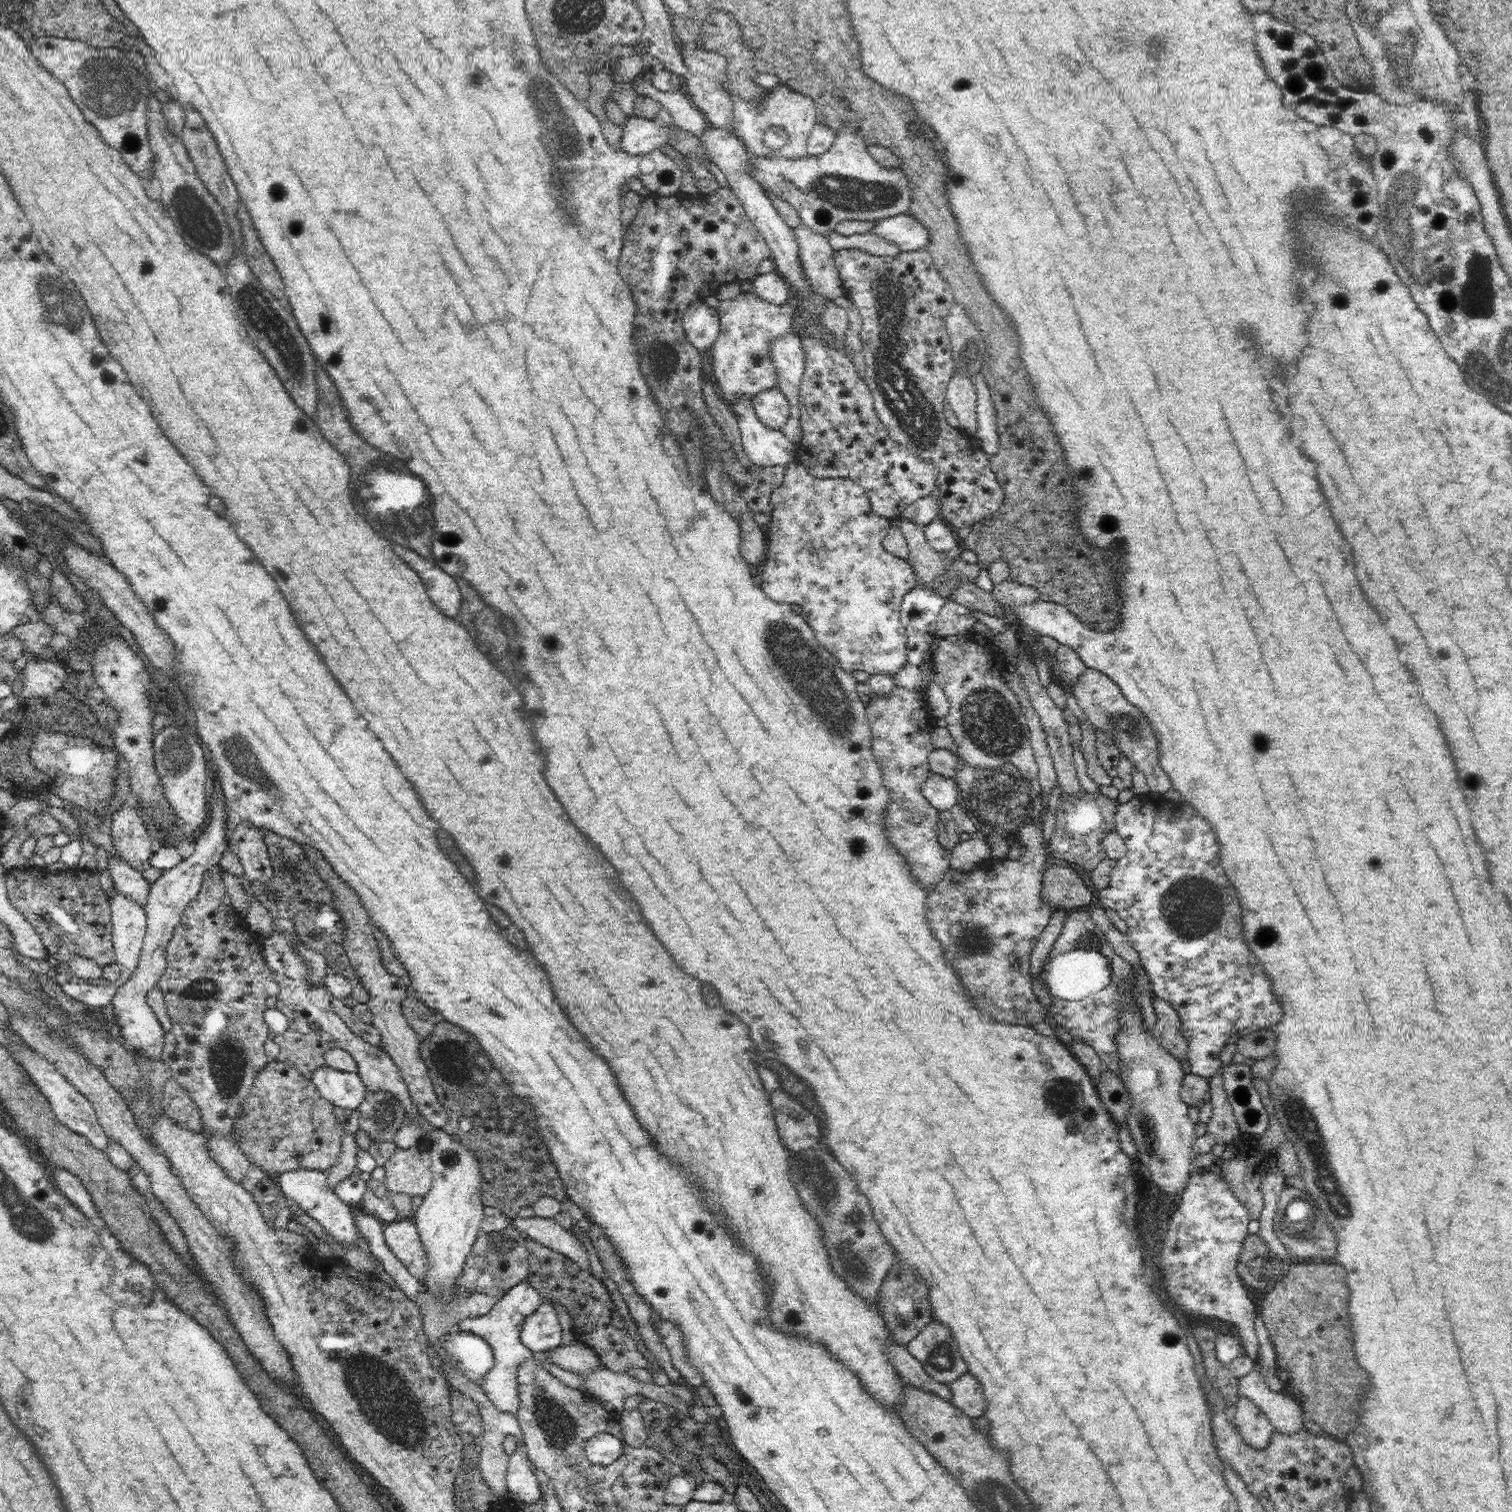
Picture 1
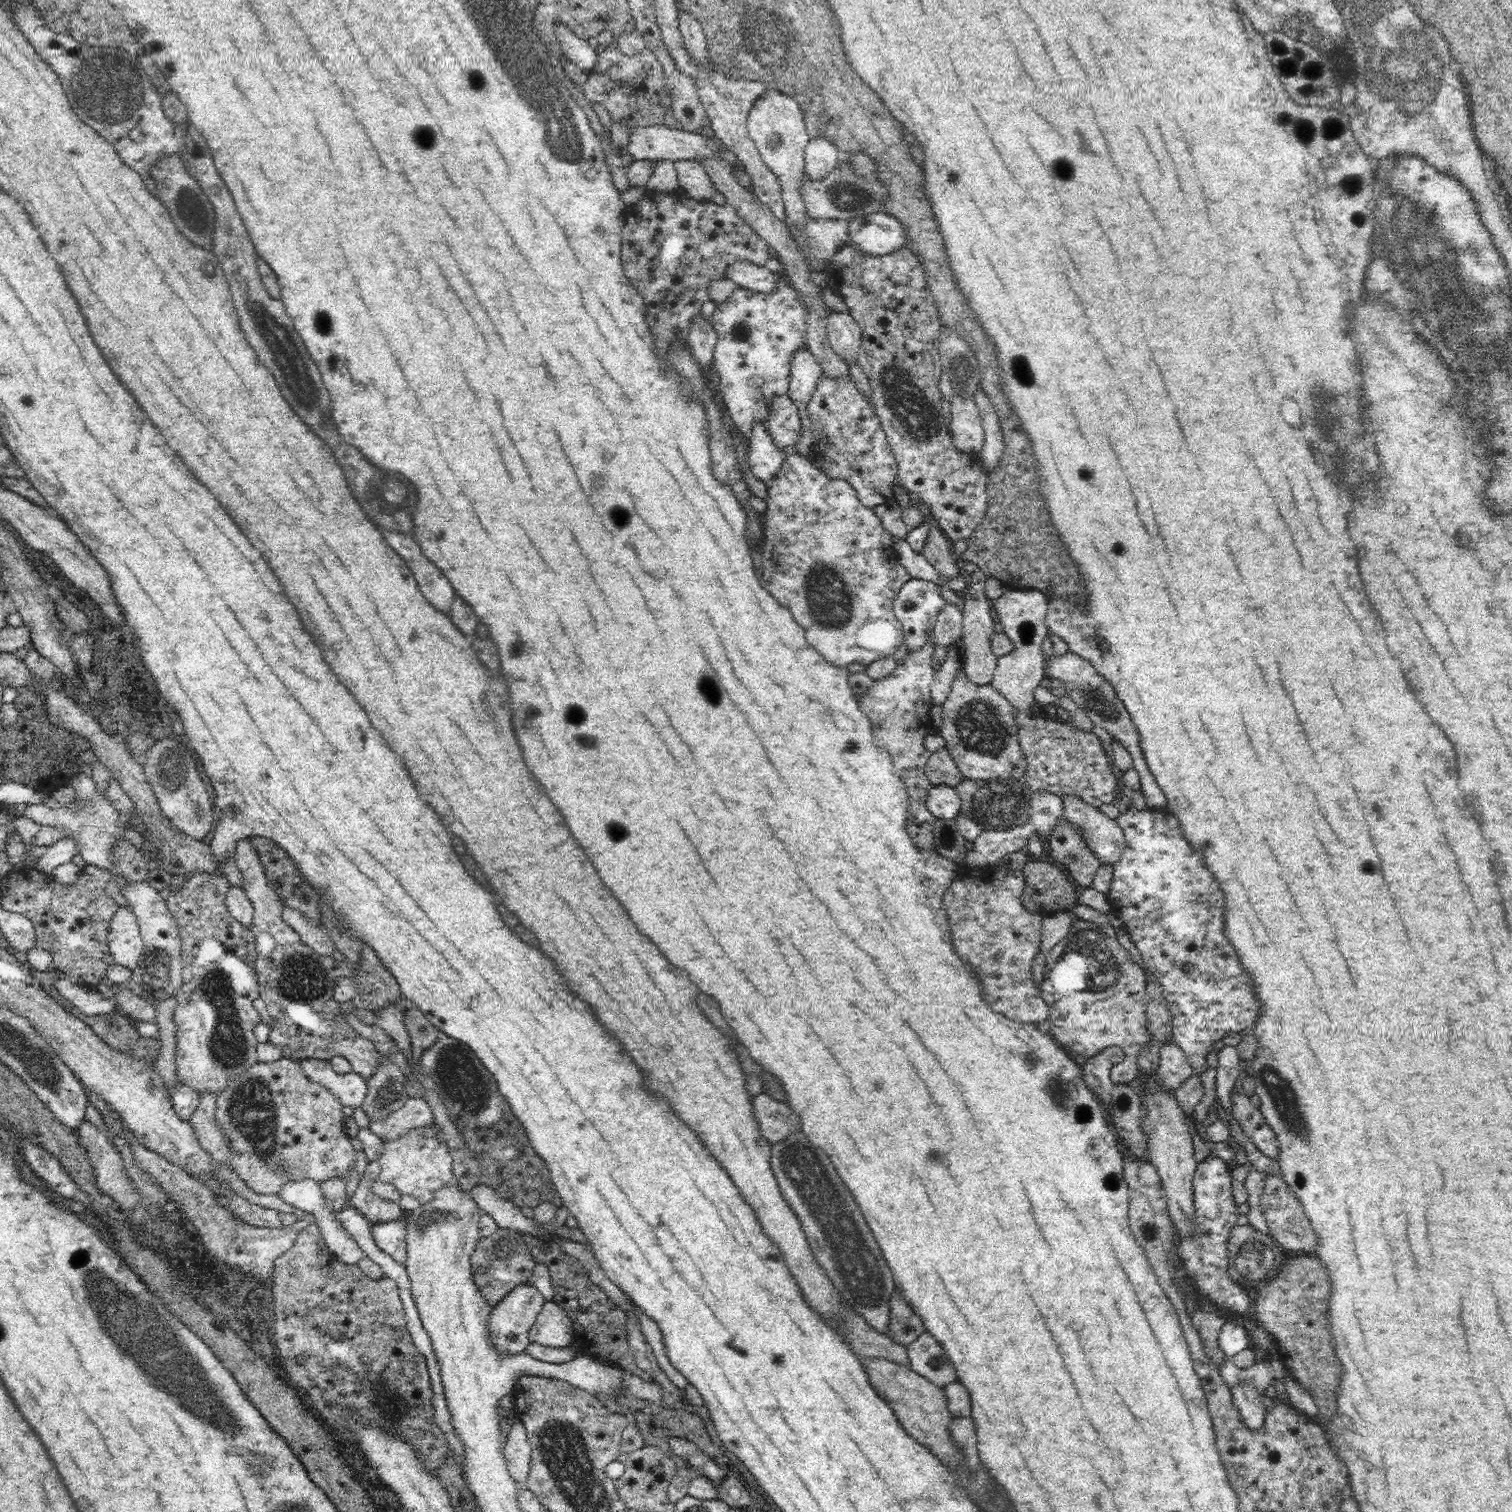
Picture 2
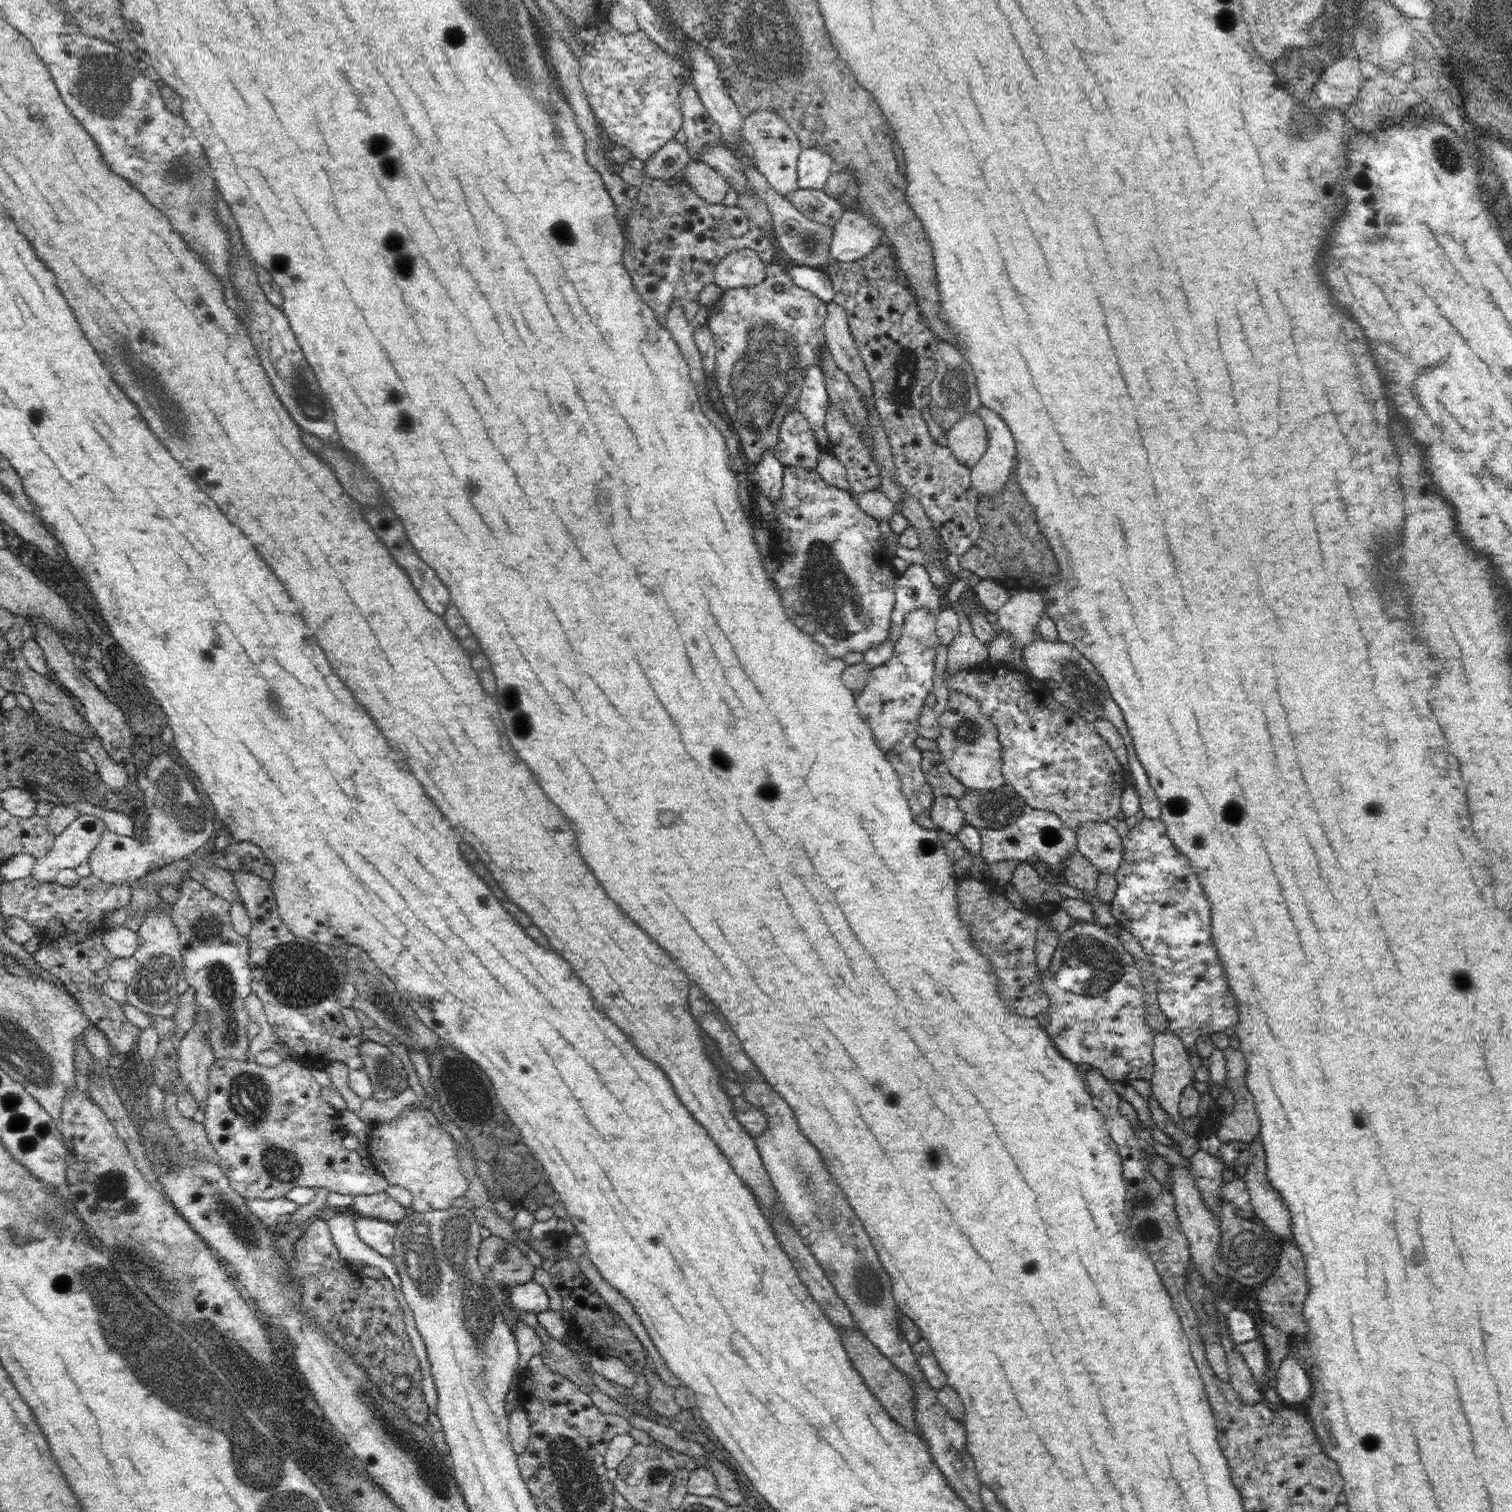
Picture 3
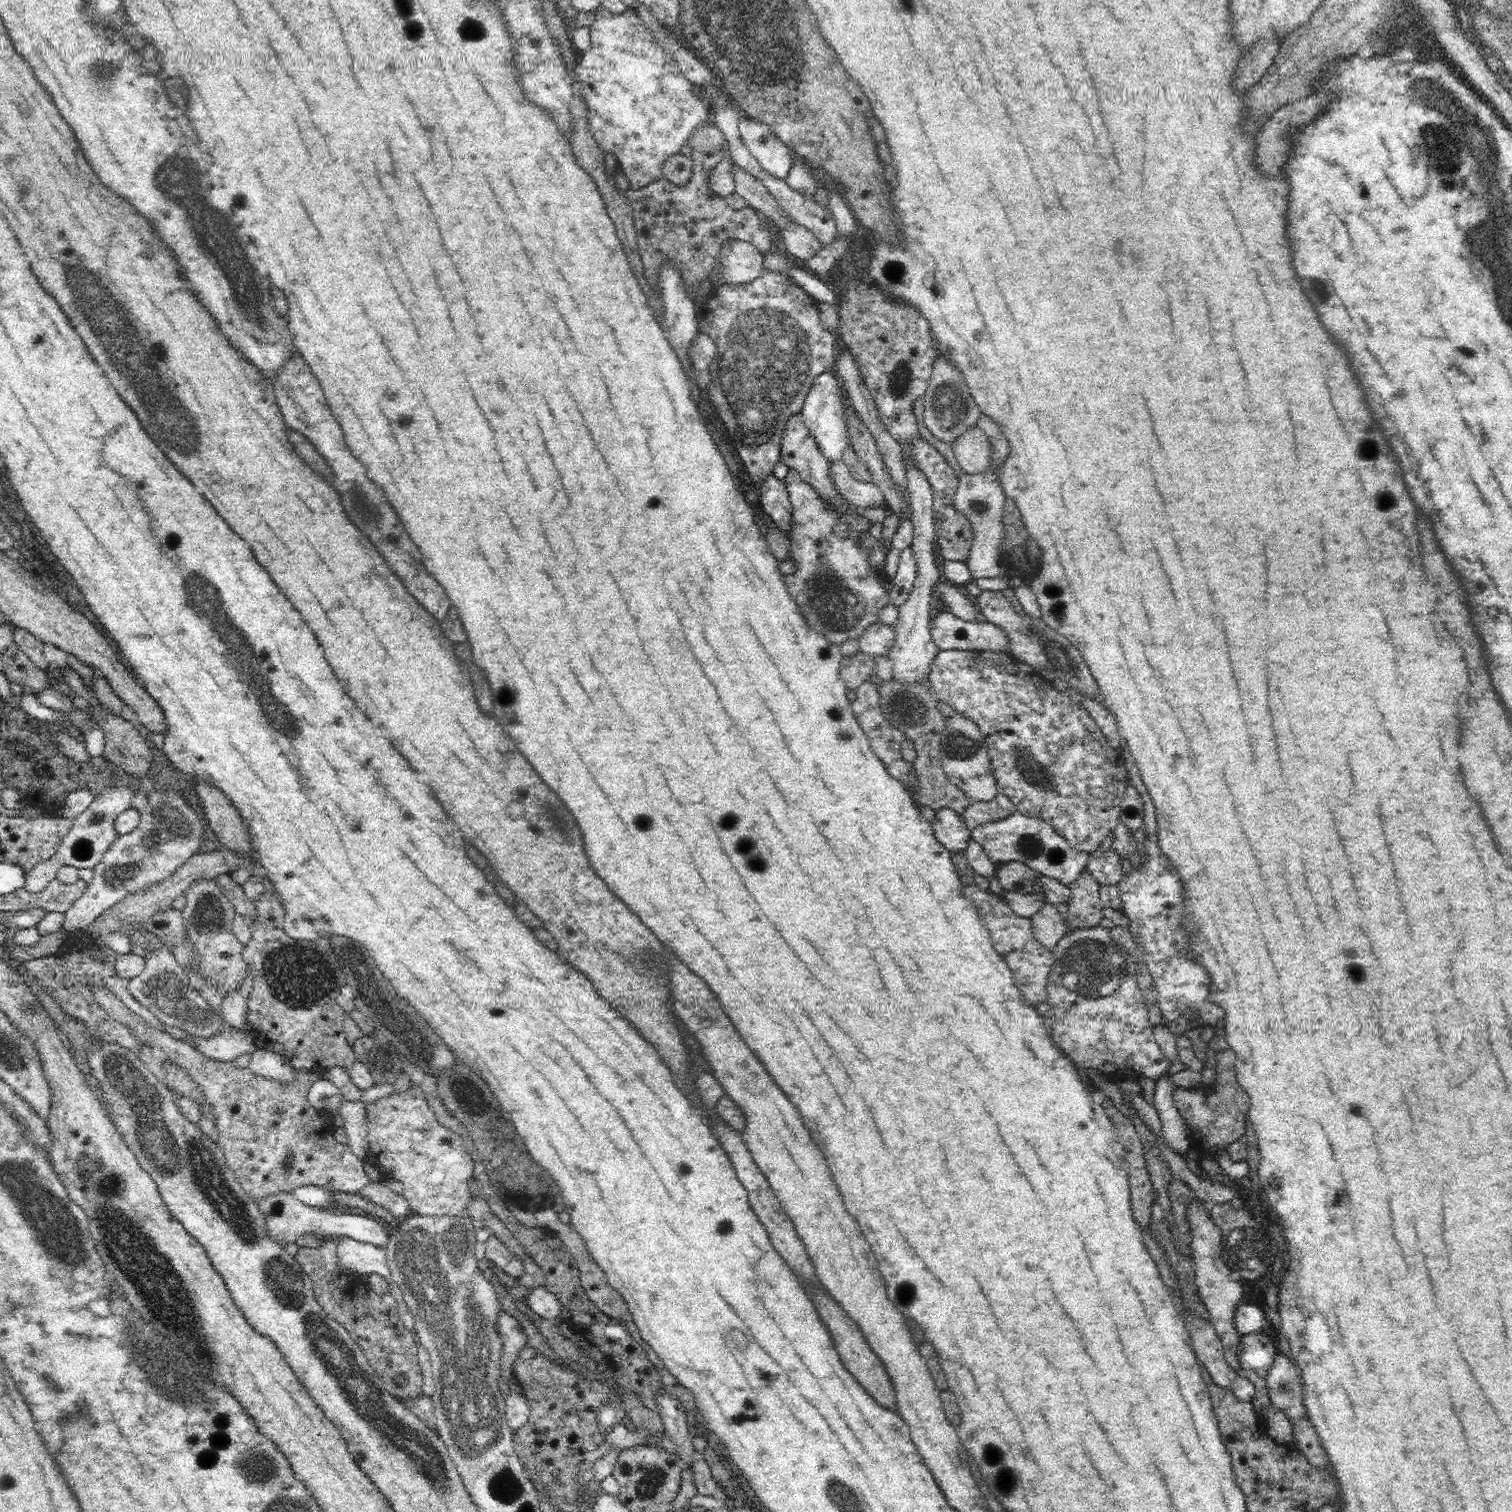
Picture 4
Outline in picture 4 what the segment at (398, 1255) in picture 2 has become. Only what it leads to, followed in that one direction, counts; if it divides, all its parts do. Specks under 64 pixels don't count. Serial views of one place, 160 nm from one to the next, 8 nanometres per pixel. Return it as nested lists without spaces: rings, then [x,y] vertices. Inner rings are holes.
[[[277,1192],[254,1201],[265,1216],[267,1233],[281,1245],[295,1243],[296,1239],[304,1234],[315,1234],[320,1239],[348,1236],[363,1243],[385,1248],[392,1230],[378,1218],[372,1219],[358,1214],[335,1214],[331,1208],[306,1205],[288,1192]]]

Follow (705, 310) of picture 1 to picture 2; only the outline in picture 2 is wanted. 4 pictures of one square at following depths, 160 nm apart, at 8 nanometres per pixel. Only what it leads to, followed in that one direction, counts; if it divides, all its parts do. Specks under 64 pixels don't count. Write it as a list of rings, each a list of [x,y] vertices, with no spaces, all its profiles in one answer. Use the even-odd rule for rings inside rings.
[[[698,313],[692,320],[688,332],[688,344],[694,362],[702,368],[710,367],[714,361],[714,352],[718,333],[710,321],[710,315]]]

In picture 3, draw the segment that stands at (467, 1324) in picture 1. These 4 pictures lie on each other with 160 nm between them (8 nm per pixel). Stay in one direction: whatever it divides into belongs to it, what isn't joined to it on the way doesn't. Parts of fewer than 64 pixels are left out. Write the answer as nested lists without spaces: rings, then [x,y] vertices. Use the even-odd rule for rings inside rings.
[[[531,1279],[524,1284],[520,1284],[516,1287],[509,1288],[510,1300],[512,1304],[511,1313],[508,1316],[510,1319],[509,1326],[512,1324],[512,1328],[520,1321],[520,1314],[522,1312],[534,1312],[536,1315],[549,1310],[549,1297],[546,1290],[538,1284],[534,1279]]]

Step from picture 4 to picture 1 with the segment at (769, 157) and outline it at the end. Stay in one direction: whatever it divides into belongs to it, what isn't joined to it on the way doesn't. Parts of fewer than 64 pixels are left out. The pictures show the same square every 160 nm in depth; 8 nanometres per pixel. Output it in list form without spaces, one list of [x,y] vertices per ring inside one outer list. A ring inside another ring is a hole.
[[[778,83],[776,87],[767,91],[759,103],[756,101],[744,102],[742,99],[736,98],[732,102],[732,109],[734,109],[732,132],[742,140],[744,148],[749,153],[756,156],[769,156],[770,158],[783,156],[792,160],[807,154],[808,137],[817,124],[818,118],[810,96],[795,91],[785,84]],[[770,126],[782,126],[788,132],[788,144],[778,152],[772,152],[762,142],[762,136]],[[802,222],[794,229],[794,234],[799,250],[801,268],[803,268],[805,276],[807,276],[807,280],[809,280],[813,288],[816,288],[816,291],[820,292],[828,300],[837,296],[846,296],[843,281],[840,278],[839,268],[836,268],[835,265],[835,250],[830,247],[828,235],[814,233],[812,229],[805,227]]]

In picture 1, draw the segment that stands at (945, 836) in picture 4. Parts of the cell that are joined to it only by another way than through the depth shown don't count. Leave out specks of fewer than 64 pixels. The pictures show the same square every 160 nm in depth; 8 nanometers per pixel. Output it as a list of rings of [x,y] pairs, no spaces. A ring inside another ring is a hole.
[[[930,772],[922,782],[924,797],[938,811],[951,810],[957,804],[958,785],[955,779]]]

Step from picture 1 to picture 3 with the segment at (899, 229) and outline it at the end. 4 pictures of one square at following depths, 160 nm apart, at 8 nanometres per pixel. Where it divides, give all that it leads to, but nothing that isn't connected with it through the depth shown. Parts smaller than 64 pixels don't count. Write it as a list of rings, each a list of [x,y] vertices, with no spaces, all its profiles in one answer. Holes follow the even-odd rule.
[[[857,210],[844,211],[840,220],[833,226],[829,262],[837,260],[844,264],[853,263],[870,254],[881,243],[882,238],[884,234],[871,216],[865,216]]]

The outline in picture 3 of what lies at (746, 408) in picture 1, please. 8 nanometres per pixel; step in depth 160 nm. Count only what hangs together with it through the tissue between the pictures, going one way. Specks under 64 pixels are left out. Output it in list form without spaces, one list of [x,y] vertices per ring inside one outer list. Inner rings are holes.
[[[770,448],[764,452],[760,462],[753,464],[753,466],[753,486],[759,487],[759,490],[761,490],[775,506],[776,502],[780,500],[780,494],[782,494],[785,466],[774,457],[774,452]]]

